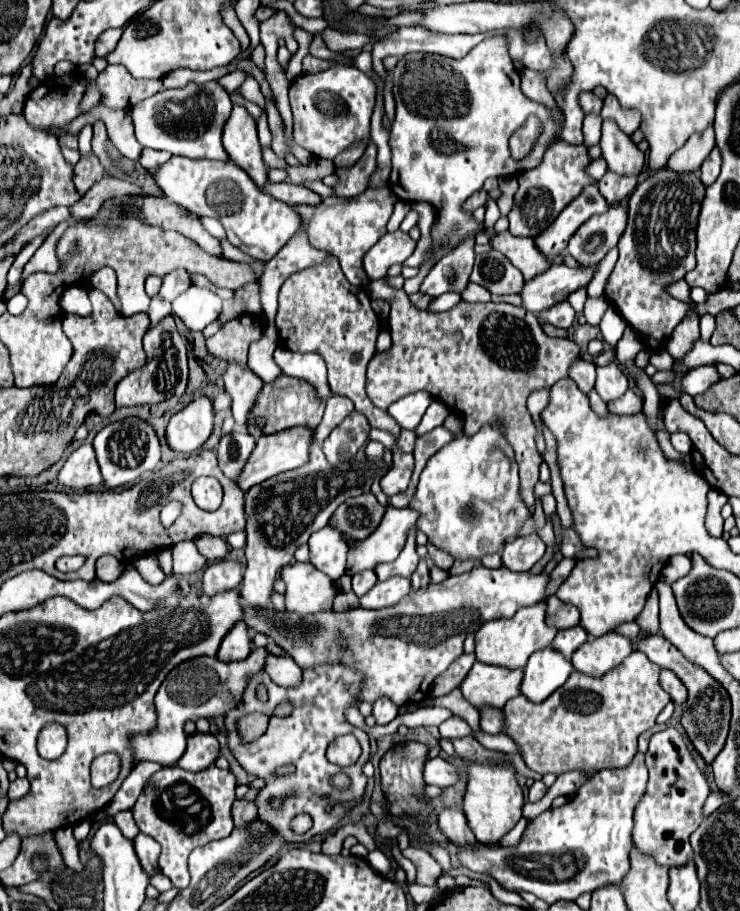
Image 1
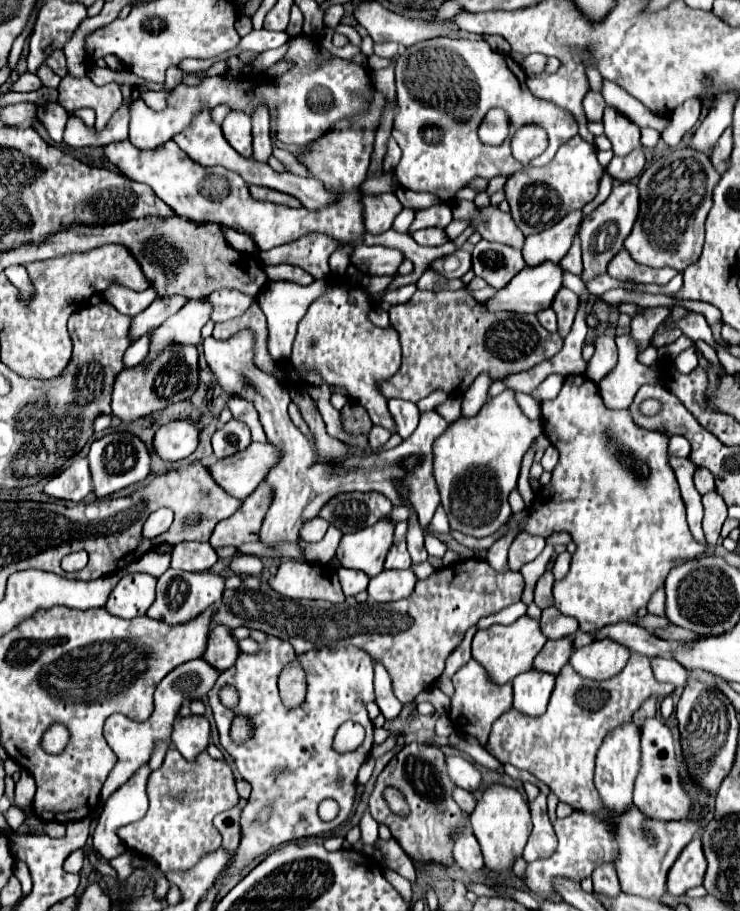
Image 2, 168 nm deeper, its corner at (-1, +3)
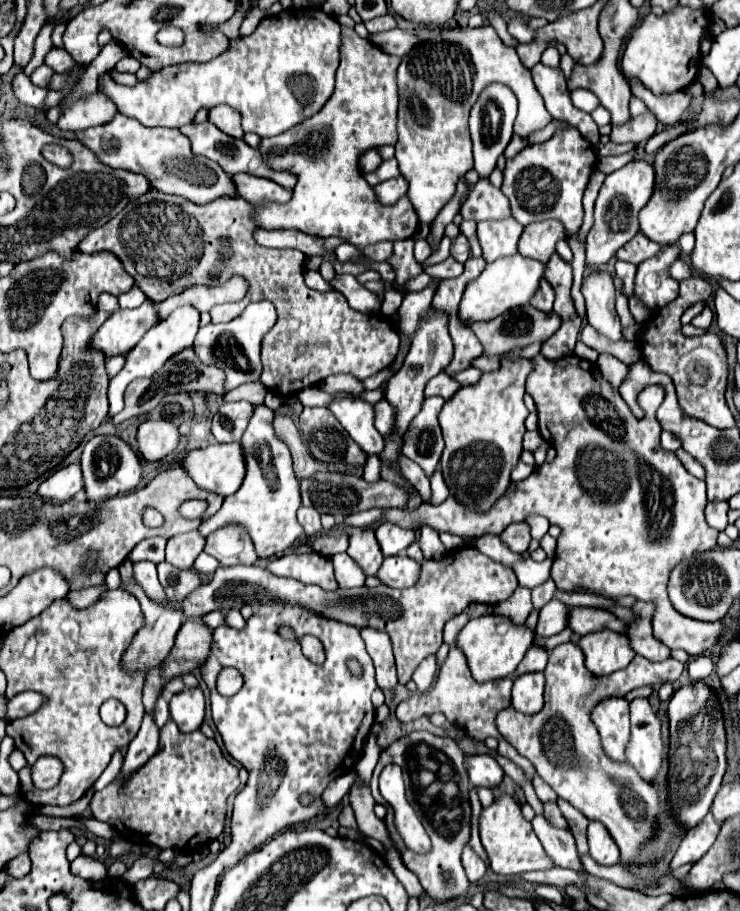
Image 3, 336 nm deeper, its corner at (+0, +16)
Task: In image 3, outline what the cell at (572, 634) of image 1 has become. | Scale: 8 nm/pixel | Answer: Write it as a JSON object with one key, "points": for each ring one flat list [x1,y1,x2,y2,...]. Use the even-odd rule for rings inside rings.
{"points":[[534,644,530,648,530,652,526,652,522,664,516,668,514,676,520,676,522,672,540,672,546,668,546,660,548,660,548,650,544,650,542,646]]}

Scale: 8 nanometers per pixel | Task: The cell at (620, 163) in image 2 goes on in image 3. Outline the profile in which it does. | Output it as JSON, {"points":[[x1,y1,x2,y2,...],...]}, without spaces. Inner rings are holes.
{"points":[[646,112,638,118,628,120,624,126,612,126,612,134,610,140,616,144,624,144,624,142,632,142,632,144,640,144,644,140,648,140,654,132,656,132,658,120,652,112]]}

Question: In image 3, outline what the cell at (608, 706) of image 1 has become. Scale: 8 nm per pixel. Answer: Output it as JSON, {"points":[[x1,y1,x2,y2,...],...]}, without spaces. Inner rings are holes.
{"points":[[566,642,556,646,550,652,548,658,548,666,544,670,546,674,546,704,538,714,522,714,516,712,512,706,506,710,500,710,496,716,496,728,498,732,524,756,532,762,532,766,536,768,536,772,540,774,540,778,550,784,550,788,564,800,568,800,574,808,578,808,588,820,592,822,600,822,606,826,606,830,610,832,610,836,614,838,616,846,620,848,620,862,630,864,634,860,634,856,642,850,642,846,646,846,658,832,658,824,660,824,660,798,654,790,652,784,644,782,634,768,630,768,628,764,616,764,612,760,606,758,602,746,600,746,600,736,598,730,594,728,594,722,590,722,590,712,594,710,594,704,606,700,606,698,624,698,630,690,638,688,638,686,648,686,648,684,664,684,664,682,674,682,680,678,684,670,684,664,670,658,664,662,650,662,644,656,634,656,634,660,610,674,610,676,594,676,588,672,588,668,584,666,584,656,582,650,578,648,578,644]]}

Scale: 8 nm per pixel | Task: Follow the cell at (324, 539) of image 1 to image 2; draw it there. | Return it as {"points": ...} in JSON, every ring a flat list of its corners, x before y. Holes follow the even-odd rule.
{"points":[[321,517,309,519,303,523,303,527,299,531,299,539,323,539,327,527,329,527,327,521,323,521]]}

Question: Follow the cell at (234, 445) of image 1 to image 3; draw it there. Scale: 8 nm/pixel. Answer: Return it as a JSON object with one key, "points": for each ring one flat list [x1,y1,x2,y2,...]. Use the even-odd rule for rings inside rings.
{"points":[[224,402,212,420,212,434,216,442,238,442,252,416,250,402]]}

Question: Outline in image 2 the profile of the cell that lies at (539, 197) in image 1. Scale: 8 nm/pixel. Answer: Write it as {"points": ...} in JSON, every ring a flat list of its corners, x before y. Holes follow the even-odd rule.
{"points":[[579,135,571,137,559,147,557,155,545,167,523,167,507,179,505,193,511,205,513,221,525,237,553,227,567,213,581,209,583,205,593,201,599,189,601,175,603,167,597,161,595,147,583,141]]}

